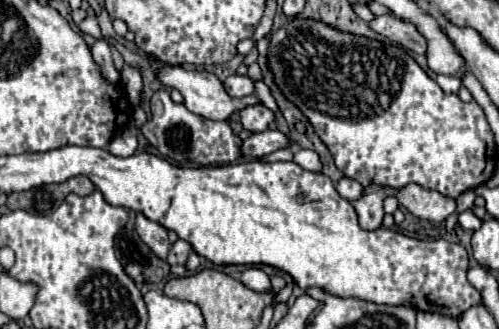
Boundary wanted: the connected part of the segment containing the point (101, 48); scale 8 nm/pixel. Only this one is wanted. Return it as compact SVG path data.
M97 39L93 45L91 45L91 55L93 59L97 61L97 65L101 67L103 75L111 81L111 83L119 83L121 81L121 75L115 71L115 65L113 65L113 59L111 59L111 47L105 39Z

